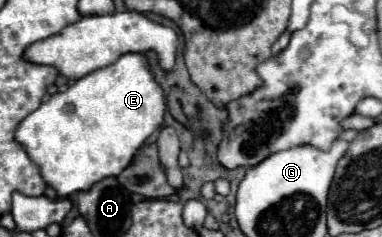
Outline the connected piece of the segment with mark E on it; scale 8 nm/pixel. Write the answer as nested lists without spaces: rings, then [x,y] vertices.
[[[144,53],[122,55],[116,63],[104,69],[96,69],[78,79],[64,93],[52,95],[36,111],[32,111],[16,129],[16,141],[24,145],[30,159],[40,167],[44,181],[56,189],[60,197],[68,197],[76,191],[88,191],[94,183],[106,177],[118,177],[128,163],[132,163],[136,151],[144,141],[164,123],[166,95],[158,85],[154,73],[148,67]]]

